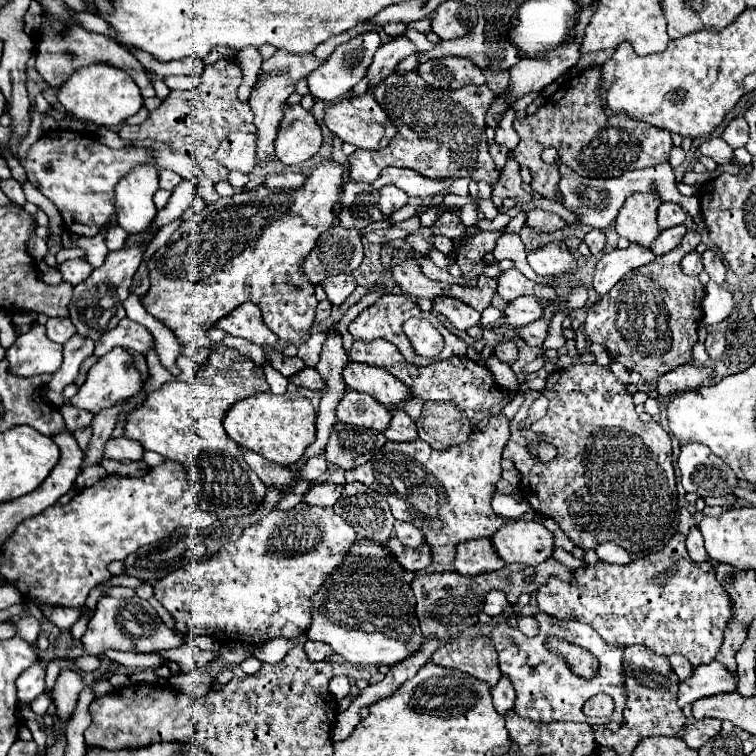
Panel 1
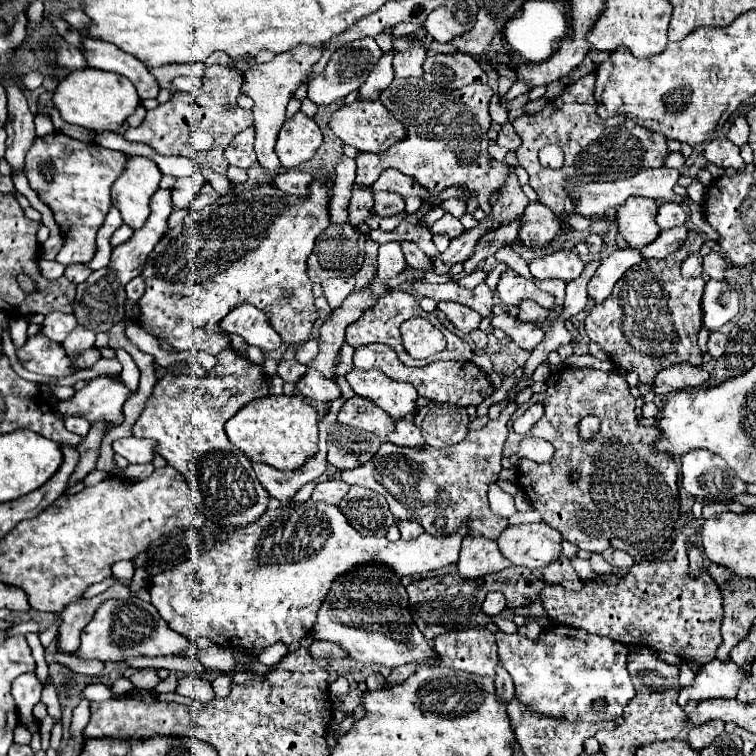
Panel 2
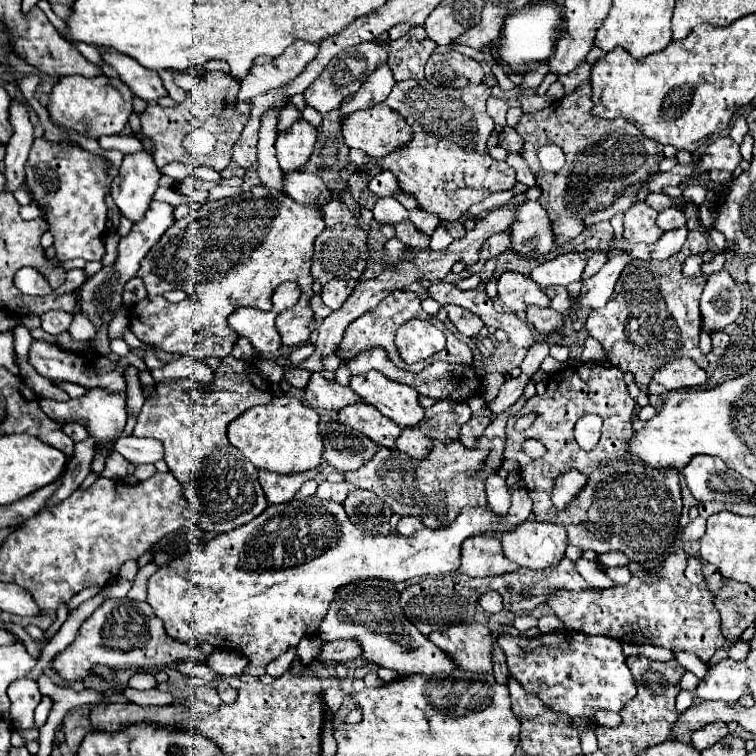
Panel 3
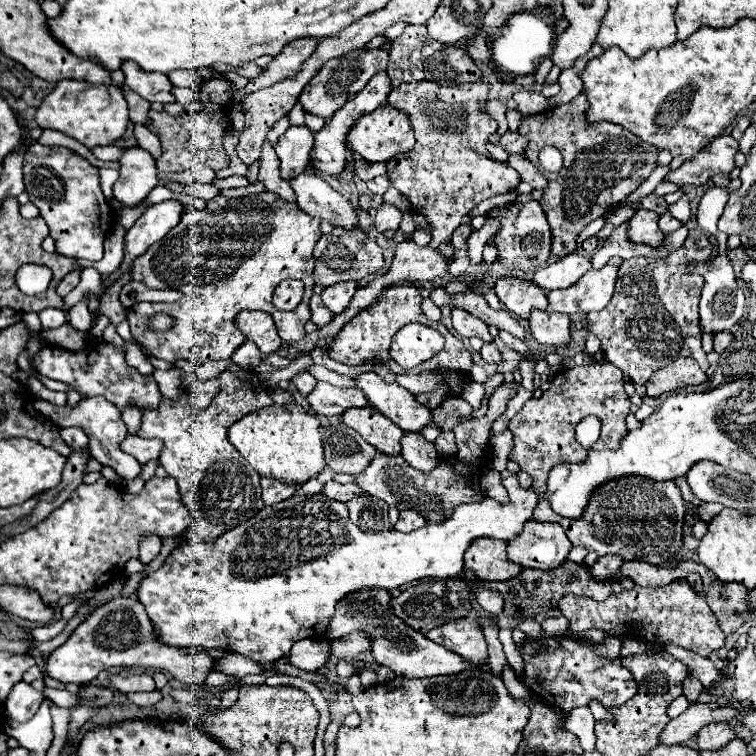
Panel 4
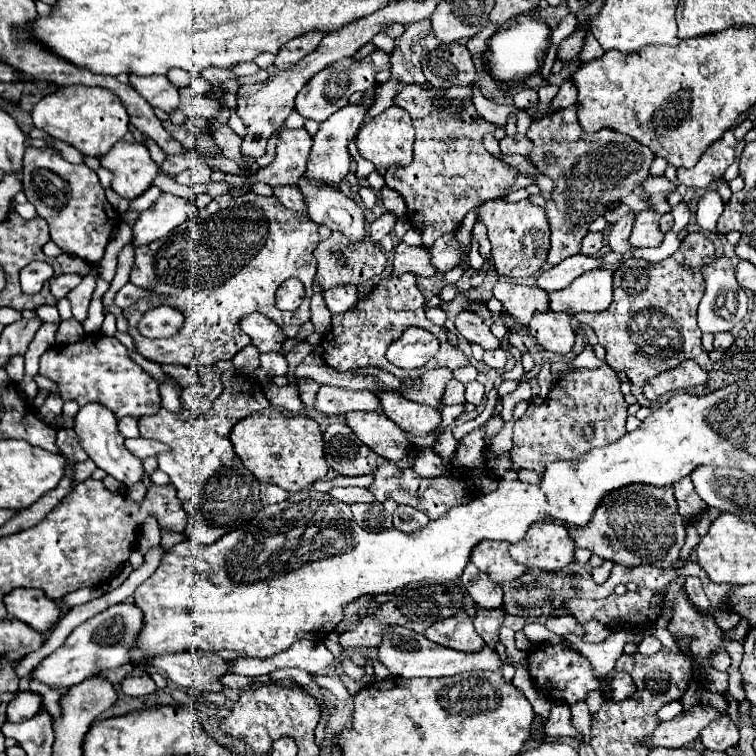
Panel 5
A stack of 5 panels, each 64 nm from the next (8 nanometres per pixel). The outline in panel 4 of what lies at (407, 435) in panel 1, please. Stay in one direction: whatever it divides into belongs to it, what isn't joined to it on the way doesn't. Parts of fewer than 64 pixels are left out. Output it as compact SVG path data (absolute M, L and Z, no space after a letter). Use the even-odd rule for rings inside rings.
M406 432L402 436L402 456L416 470L432 470L436 466L436 446L428 442L422 432Z

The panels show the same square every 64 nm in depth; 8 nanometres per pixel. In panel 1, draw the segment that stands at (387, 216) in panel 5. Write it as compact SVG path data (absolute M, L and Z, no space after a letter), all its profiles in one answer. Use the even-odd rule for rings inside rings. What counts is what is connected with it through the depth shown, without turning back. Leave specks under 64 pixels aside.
M384 186L378 190L380 192L380 200L378 200L378 206L384 214L392 214L394 210L402 208L406 202L408 202L408 194L404 190L400 190L398 186Z

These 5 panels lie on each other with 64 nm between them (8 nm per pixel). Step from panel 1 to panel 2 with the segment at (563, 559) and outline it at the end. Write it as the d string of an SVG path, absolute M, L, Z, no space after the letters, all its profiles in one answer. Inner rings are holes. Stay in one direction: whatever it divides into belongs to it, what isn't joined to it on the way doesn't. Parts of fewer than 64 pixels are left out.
M570 558L570 564L574 566L574 570L582 576L582 578L594 578L596 572L590 568L590 562L588 560L580 560L580 558Z

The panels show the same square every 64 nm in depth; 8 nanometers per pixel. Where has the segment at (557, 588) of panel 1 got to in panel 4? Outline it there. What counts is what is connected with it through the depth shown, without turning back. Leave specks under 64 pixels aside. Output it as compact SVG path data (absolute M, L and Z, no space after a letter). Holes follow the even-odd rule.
M686 578L656 588L634 586L630 590L624 590L624 598L618 594L610 594L604 602L596 602L588 596L566 594L558 602L558 610L568 620L568 630L574 634L582 634L586 630L596 628L610 636L628 640L640 640L660 646L670 642L706 658L720 649L726 639L726 635L718 626L716 616L706 604L706 596L702 592L696 592L686 582Z

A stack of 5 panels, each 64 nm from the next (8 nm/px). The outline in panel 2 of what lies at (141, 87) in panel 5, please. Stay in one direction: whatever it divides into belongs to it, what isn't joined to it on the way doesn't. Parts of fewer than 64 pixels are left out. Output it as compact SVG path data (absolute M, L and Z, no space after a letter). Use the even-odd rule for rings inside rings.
M82 36L82 54L84 54L88 66L118 72L118 74L124 74L126 78L130 78L138 90L140 100L158 96L160 86L154 80L154 76L148 72L146 64L142 64L132 54L118 50L118 46L104 42L100 38Z

